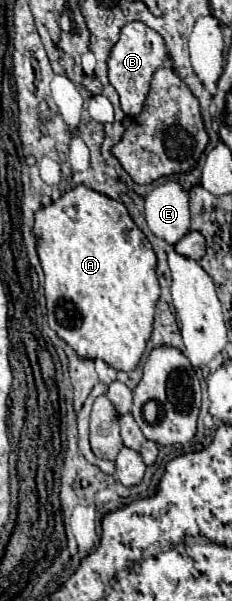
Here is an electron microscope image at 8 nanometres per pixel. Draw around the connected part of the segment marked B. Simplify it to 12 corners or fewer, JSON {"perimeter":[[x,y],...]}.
{"perimeter":[[141,21],[121,29],[109,55],[109,83],[121,109],[143,109],[165,43]]}

